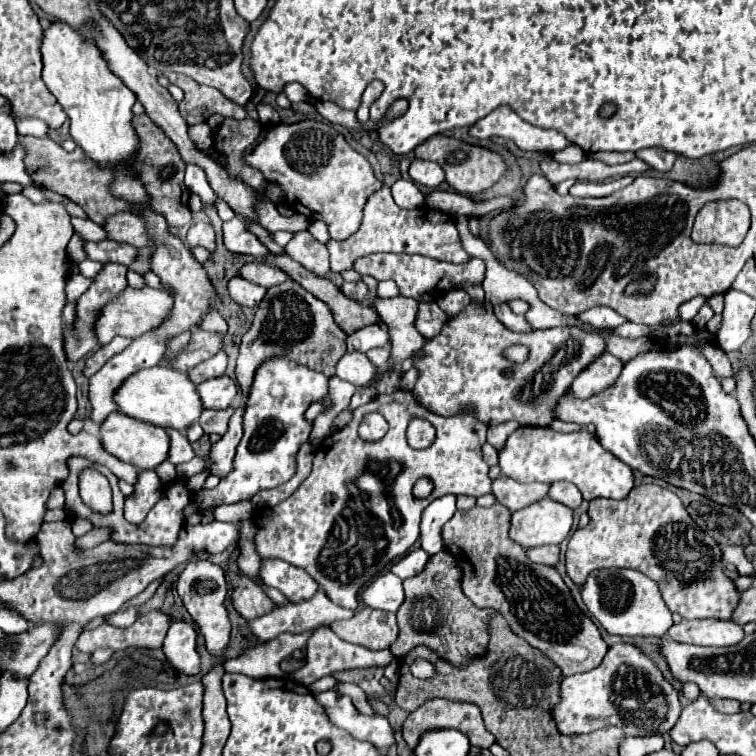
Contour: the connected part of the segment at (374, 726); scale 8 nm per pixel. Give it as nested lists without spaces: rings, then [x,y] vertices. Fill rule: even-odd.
[[[337,690],[327,692],[315,692],[315,700],[325,708],[325,714],[329,716],[329,722],[345,732],[349,732],[355,740],[371,742],[377,750],[389,748],[395,744],[393,728],[389,726],[385,716],[373,714],[363,716],[355,710],[349,696],[341,696]]]

